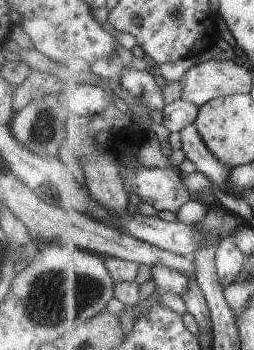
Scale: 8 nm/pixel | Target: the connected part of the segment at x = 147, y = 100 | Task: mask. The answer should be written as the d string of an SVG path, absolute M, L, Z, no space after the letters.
M125 68L120 84L130 94L133 94L151 109L163 112L167 106L165 100L163 100L163 90L155 82L154 71L152 69L137 72Z

